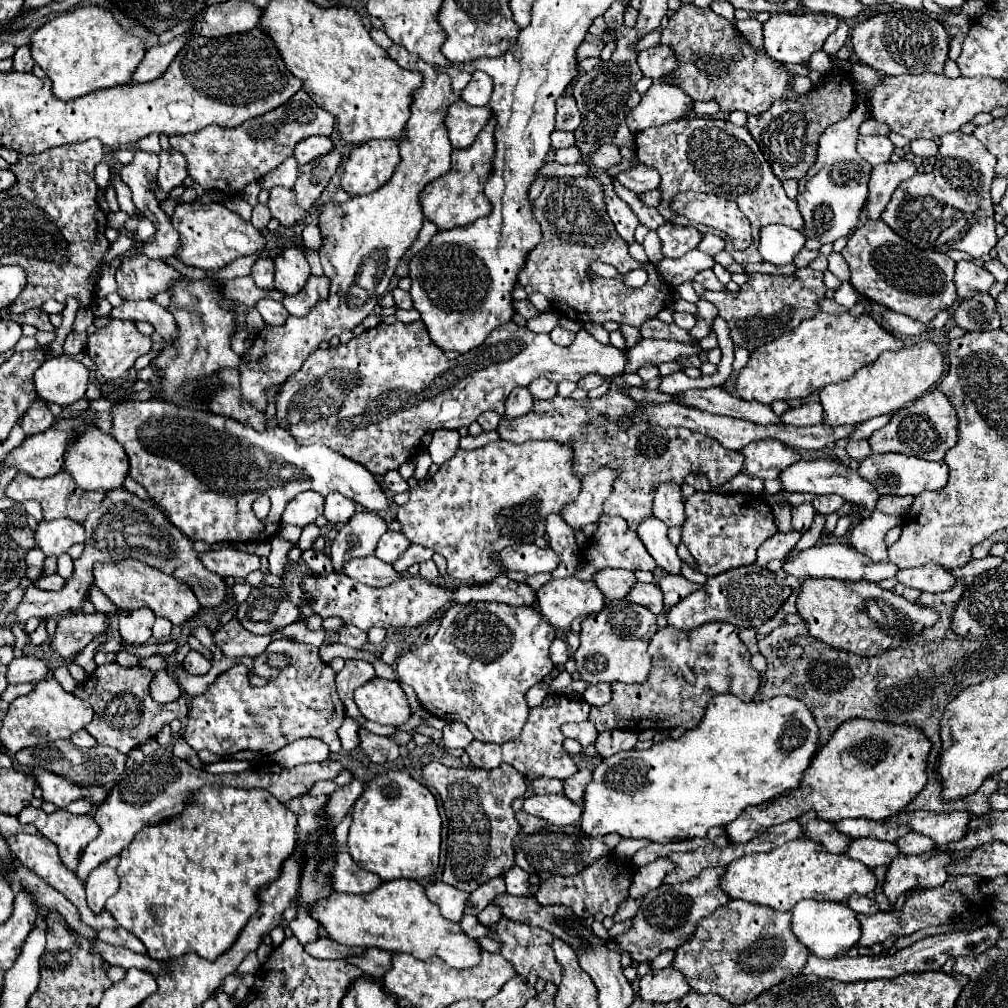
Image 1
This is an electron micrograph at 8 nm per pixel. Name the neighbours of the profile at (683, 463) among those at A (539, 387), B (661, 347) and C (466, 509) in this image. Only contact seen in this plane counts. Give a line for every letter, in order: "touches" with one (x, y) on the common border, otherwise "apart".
A: touches (547, 398)
B: apart
C: touches (550, 440)

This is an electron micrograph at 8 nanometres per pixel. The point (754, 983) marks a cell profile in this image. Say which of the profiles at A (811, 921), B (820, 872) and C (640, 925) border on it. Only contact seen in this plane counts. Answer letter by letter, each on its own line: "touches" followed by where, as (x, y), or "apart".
A: touches (795, 936)
B: touches (759, 904)
C: touches (699, 923)

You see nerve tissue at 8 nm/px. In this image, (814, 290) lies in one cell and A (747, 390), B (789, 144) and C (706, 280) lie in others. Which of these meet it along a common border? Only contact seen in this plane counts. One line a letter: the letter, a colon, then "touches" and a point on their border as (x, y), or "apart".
A: touches (785, 332)
B: apart
C: touches (715, 291)

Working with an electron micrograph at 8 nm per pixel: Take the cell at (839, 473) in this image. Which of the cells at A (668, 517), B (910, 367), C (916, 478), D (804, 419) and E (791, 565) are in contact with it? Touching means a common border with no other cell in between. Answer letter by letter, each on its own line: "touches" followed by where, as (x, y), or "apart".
A: apart
B: apart
C: touches (868, 482)
D: apart
E: apart

